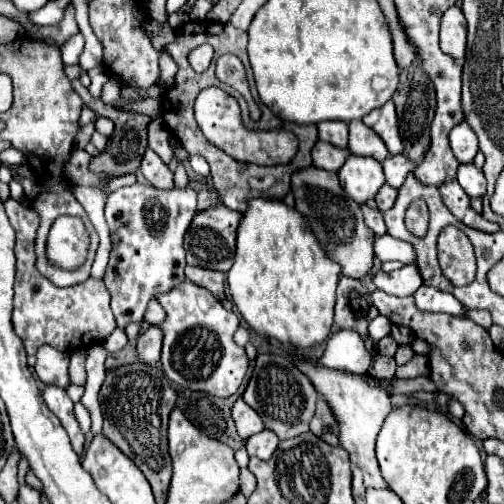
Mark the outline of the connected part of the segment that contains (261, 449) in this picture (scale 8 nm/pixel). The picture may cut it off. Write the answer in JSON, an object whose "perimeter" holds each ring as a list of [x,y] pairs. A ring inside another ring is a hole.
{"perimeter":[[[261,430],[259,434],[247,438],[245,446],[247,446],[247,452],[249,456],[257,456],[261,460],[267,460],[271,458],[271,454],[275,452],[277,448],[277,436],[271,432],[271,430]]]}

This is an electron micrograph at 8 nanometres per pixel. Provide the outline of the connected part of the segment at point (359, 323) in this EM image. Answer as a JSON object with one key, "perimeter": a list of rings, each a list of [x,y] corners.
{"perimeter":[[[341,276],[337,284],[337,304],[335,304],[335,326],[339,330],[353,330],[357,332],[369,354],[377,354],[379,346],[377,342],[369,336],[369,322],[377,316],[379,312],[375,310],[371,302],[371,292],[363,286],[361,280]]]}

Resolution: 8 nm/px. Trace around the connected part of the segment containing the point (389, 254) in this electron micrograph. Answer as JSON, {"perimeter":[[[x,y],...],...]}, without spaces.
{"perimeter":[[[383,234],[383,236],[375,236],[375,256],[381,260],[381,262],[387,262],[387,260],[399,260],[403,264],[413,264],[415,256],[413,256],[413,246],[403,242],[403,240],[397,240],[389,234]]]}

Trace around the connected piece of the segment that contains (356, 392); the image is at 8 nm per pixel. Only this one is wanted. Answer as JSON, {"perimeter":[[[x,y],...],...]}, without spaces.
{"perimeter":[[[297,360],[297,368],[303,370],[303,374],[313,382],[315,390],[329,402],[333,414],[339,420],[341,446],[351,454],[351,462],[361,468],[361,472],[365,476],[365,486],[367,488],[389,488],[381,476],[381,470],[379,470],[379,464],[375,458],[375,438],[381,430],[385,416],[391,412],[391,398],[377,388],[369,388],[361,380],[361,376],[355,376],[345,370],[321,368],[321,366],[317,366],[313,362],[305,362],[305,360]]]}

